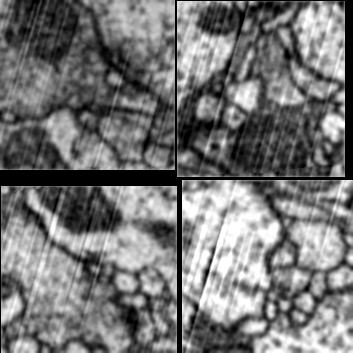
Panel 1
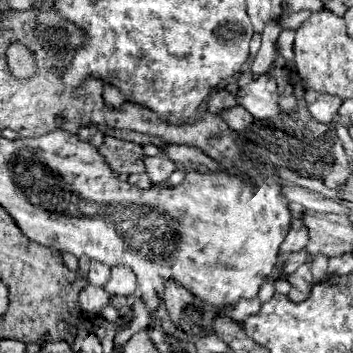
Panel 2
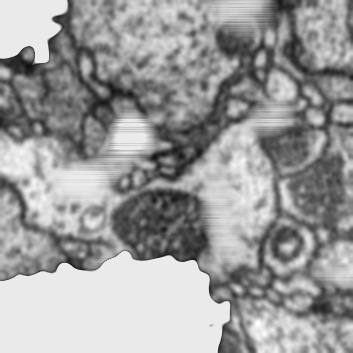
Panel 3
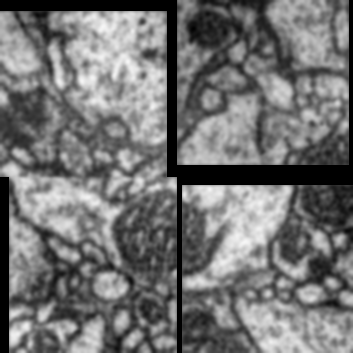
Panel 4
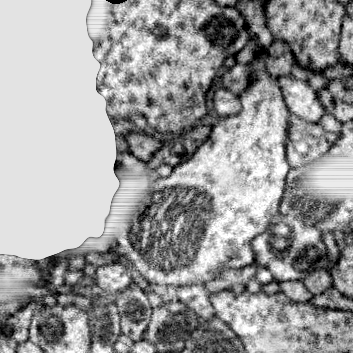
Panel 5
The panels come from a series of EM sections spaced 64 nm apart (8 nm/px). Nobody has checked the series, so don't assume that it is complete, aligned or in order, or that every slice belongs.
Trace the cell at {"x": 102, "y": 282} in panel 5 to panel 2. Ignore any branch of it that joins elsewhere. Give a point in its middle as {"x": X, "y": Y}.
{"x": 123, "y": 280}

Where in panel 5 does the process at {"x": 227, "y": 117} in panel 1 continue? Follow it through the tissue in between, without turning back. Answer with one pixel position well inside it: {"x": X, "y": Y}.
{"x": 226, "y": 104}

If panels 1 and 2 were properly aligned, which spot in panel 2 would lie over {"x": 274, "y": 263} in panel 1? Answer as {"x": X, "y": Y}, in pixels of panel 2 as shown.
{"x": 279, "y": 248}

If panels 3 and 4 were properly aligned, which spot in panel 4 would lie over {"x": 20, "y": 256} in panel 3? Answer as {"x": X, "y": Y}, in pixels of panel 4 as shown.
{"x": 20, "y": 260}

